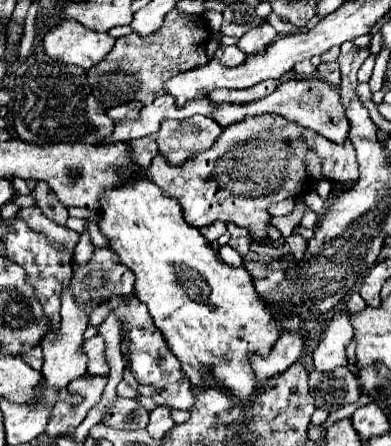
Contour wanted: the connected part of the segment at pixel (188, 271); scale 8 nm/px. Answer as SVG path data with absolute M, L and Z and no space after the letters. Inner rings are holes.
M135 170L131 178L133 180L129 180L129 184L121 184L101 194L101 220L97 224L101 234L109 240L109 246L117 256L117 264L127 266L135 274L133 292L139 302L147 304L155 326L161 330L169 350L181 362L181 370L185 372L187 380L193 386L199 386L203 378L209 376L201 368L209 366L211 376L219 386L241 400L241 404L251 404L253 396L257 394L257 380L249 366L249 354L269 352L279 336L277 324L273 324L269 312L265 312L265 306L253 288L251 274L245 268L233 268L225 264L217 250L211 248L211 242L205 240L197 228L185 224L179 200L165 196L161 188L147 180L147 176L143 176L139 170Z

